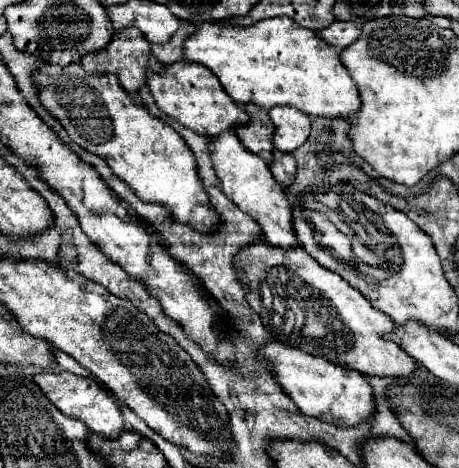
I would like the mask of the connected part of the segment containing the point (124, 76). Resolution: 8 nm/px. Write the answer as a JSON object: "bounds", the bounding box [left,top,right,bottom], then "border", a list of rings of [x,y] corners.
{"bounds":[81,28,163,94],"border":[[[125,28],[119,32],[113,32],[111,42],[97,52],[89,52],[81,58],[81,66],[89,72],[89,74],[115,74],[121,82],[121,86],[129,92],[135,94],[139,90],[141,84],[145,84],[147,71],[162,72],[163,65],[156,59],[151,51],[151,42],[147,42],[147,38],[143,38],[141,30],[135,28]]]}

